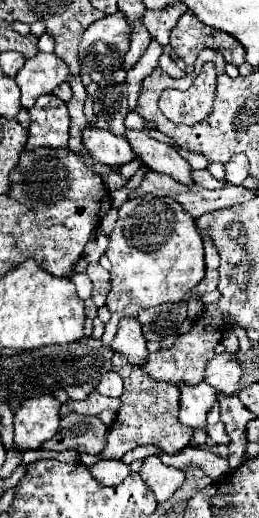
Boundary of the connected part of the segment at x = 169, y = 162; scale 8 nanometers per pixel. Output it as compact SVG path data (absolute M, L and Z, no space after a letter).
M128 130L126 140L130 142L132 150L142 158L142 162L148 168L152 168L156 172L164 172L170 178L174 178L190 188L196 186L196 182L192 178L190 162L186 158L182 158L178 154L178 150L174 150L170 144L156 142L142 130Z

